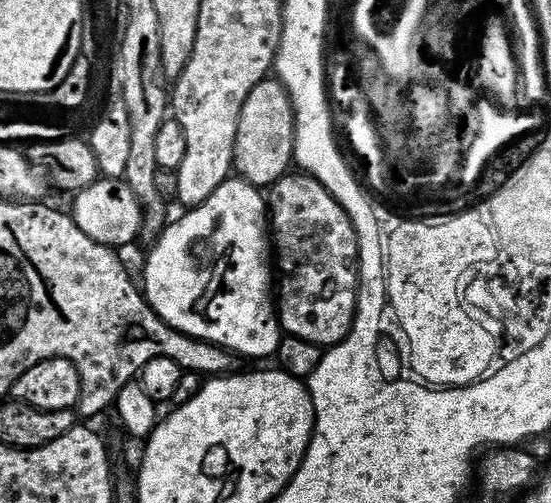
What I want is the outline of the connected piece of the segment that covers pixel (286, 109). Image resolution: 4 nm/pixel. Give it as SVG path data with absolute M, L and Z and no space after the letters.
M266 77L247 93L247 101L239 113L233 167L240 178L258 189L265 189L286 174L293 162L293 103L280 79Z

